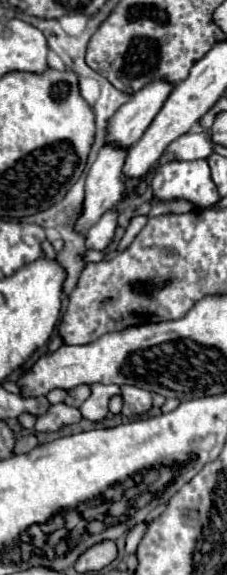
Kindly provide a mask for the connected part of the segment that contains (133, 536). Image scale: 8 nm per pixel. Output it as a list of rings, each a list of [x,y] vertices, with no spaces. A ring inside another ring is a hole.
[[[138,523],[136,527],[132,527],[132,531],[128,531],[128,535],[126,535],[126,551],[136,551],[144,531],[146,531],[146,523]]]

